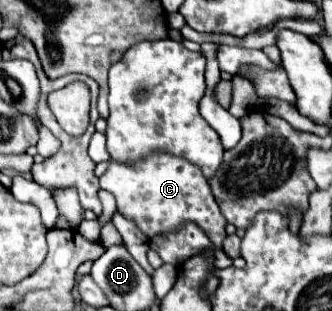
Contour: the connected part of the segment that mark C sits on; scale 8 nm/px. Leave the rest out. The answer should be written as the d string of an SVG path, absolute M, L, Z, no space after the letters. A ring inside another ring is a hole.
M156 152L156 156L142 156L136 164L110 160L108 170L100 176L100 188L114 194L118 210L134 220L148 238L176 230L182 222L196 222L216 246L222 246L226 238L226 218L210 192L208 180L204 180L200 168L188 164L184 158Z

